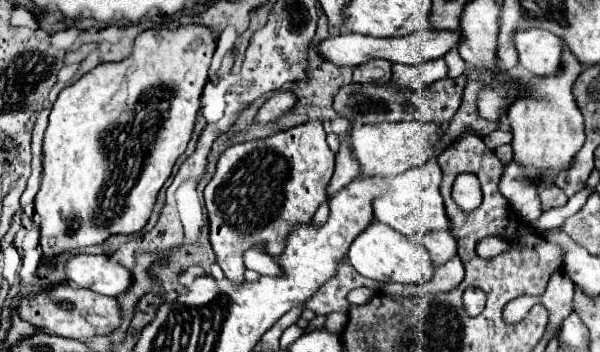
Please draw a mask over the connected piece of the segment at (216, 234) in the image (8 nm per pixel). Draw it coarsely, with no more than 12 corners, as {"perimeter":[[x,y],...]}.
{"perimeter":[[321,123],[233,145],[205,187],[229,281],[327,201]]}

